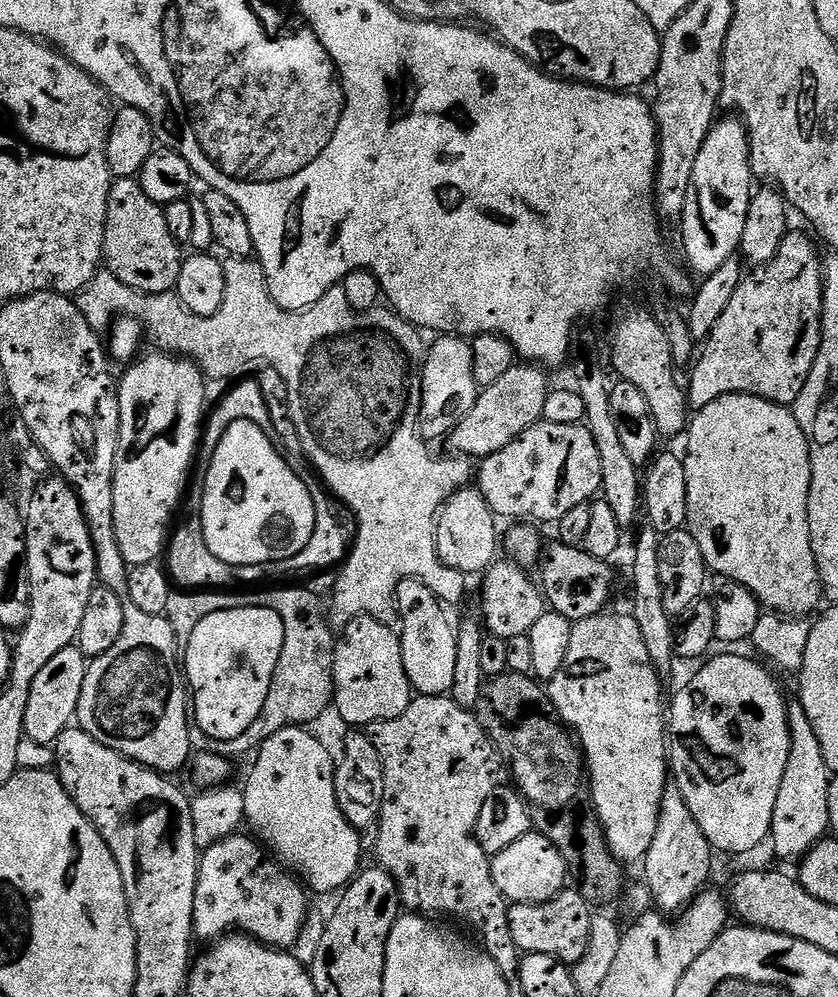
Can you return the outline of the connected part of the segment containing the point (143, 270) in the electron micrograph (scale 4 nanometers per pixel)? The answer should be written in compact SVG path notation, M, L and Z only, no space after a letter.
M120 178L113 183L112 192L108 195L108 225L106 226L106 252L109 257L117 256L126 267L140 276L149 276L152 280L175 282L186 259L186 252L180 249L176 236L172 233L172 224L157 201L151 200L144 193L144 186L136 178Z

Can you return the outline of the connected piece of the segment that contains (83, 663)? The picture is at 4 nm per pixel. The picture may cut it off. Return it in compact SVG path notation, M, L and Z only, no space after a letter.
M73 646L54 654L46 666L42 666L38 678L34 678L34 686L30 690L28 717L24 723L24 735L36 744L48 744L59 741L60 736L70 725L80 708L80 699L85 699L84 683L88 677L90 660L85 649Z

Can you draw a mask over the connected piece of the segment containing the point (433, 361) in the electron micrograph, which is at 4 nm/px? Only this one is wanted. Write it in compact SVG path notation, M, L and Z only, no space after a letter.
M440 336L431 341L428 359L424 361L424 394L420 407L420 418L423 427L429 433L440 436L451 433L452 429L474 406L482 391L475 370L475 354L468 340L460 336Z

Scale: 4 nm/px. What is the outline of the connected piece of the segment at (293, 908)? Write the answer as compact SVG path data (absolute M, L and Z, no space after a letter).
M244 835L227 836L225 840L209 843L203 849L200 858L198 890L196 891L196 936L199 939L208 940L207 942L215 942L233 930L251 930L257 939L273 946L292 946L288 944L294 943L299 938L300 931L305 931L308 922L310 915L309 889L302 883L301 877L295 871L285 867L255 835L253 835L254 837Z

